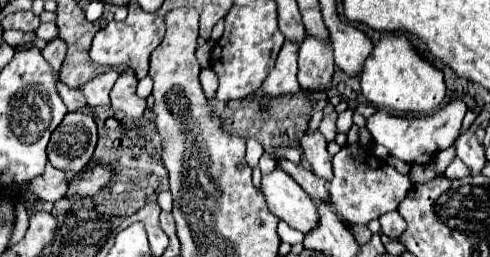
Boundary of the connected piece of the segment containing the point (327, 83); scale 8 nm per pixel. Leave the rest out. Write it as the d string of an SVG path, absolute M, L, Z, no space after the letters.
M307 35L299 49L299 85L313 91L331 91L333 77L333 53L329 43L319 43L319 39Z

